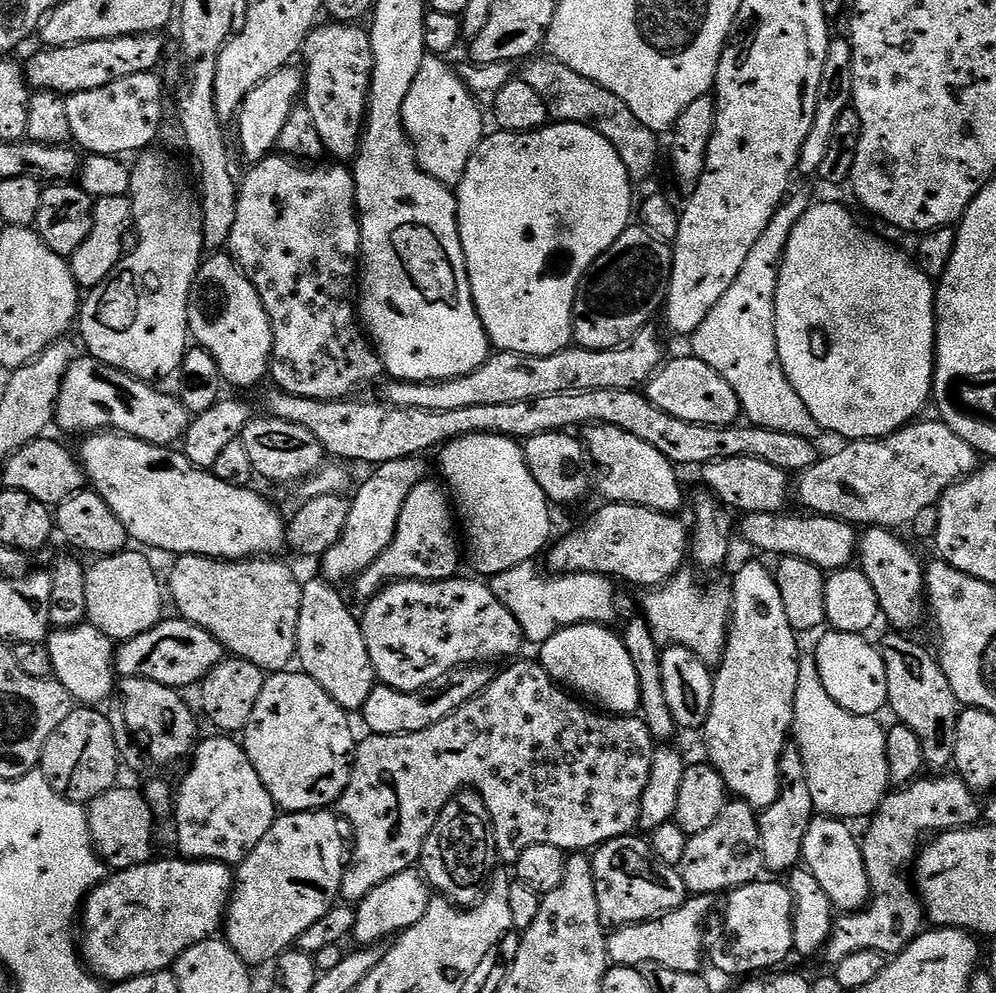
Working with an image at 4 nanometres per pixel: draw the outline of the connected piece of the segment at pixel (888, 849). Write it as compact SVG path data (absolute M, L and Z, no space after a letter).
M940 774L932 779L936 780L921 778L889 791L880 808L867 821L868 833L862 836L862 847L872 895L859 912L841 915L833 923L826 949L829 961L841 960L858 950L878 950L891 958L904 951L925 927L926 909L913 881L904 877L904 864L911 865L915 861L925 838L975 825L980 816L977 797L959 775Z

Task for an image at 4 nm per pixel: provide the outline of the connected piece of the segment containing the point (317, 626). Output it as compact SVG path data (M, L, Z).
M323 578L303 585L296 660L306 675L314 678L314 682L318 682L318 686L322 686L322 690L326 690L326 694L330 694L340 708L355 714L363 709L366 698L370 698L370 690L376 687L378 681L357 613L352 613L347 602L336 592L337 589Z

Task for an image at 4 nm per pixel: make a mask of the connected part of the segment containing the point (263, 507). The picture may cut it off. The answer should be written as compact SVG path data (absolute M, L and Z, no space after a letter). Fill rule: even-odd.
M111 430L83 437L78 459L87 483L118 514L118 522L126 526L129 537L137 545L158 547L177 557L209 556L215 560L246 560L280 554L286 548L286 520L264 496L252 492L251 487L239 488L222 482L210 470L195 468L183 451L169 446L159 448L133 436Z

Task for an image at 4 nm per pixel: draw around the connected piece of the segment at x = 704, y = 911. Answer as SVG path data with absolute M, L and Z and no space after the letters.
M689 895L682 906L662 914L657 920L615 929L608 936L609 961L621 968L639 968L646 962L654 962L658 966L666 966L666 970L699 973L700 963L706 960L704 923L711 918L716 902L716 896Z

